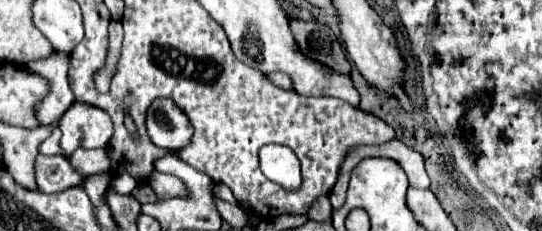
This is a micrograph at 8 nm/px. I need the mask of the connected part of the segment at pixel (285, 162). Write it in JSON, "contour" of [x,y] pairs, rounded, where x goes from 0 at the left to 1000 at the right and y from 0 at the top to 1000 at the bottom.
{"contour":[[[487,628],[480,645],[480,714],[491,766],[494,766],[494,706],[502,706],[498,723],[502,784],[539,827],[554,810],[554,697],[539,645],[524,628]]]}

